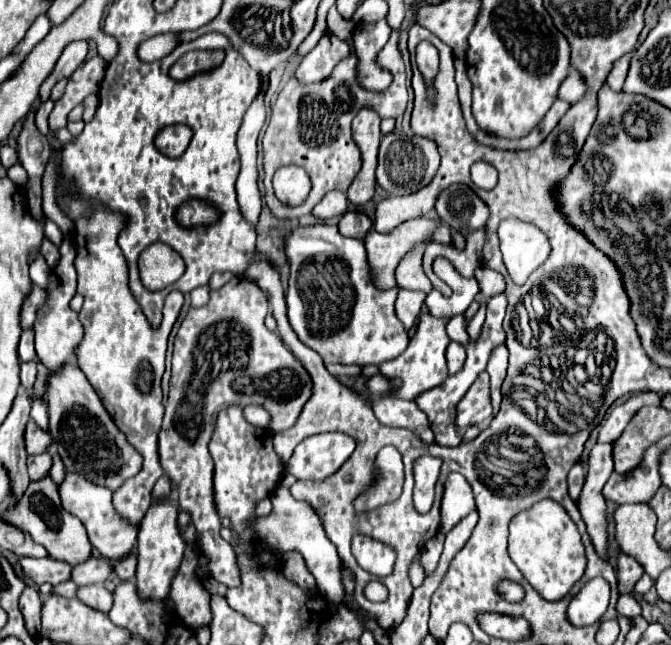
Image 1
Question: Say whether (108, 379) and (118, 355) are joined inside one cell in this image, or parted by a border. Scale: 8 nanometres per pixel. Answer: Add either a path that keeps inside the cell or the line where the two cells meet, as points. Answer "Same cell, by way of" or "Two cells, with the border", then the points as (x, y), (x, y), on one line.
Same cell, by way of (115, 369)

